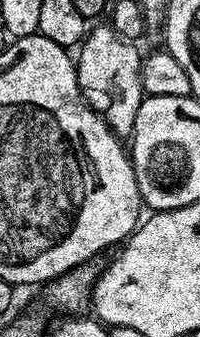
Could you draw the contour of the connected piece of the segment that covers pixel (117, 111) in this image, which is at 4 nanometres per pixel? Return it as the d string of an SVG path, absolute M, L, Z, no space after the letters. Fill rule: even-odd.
M105 25L99 26L98 29L90 28L86 32L85 40L76 50L77 82L87 104L109 124L118 137L125 139L133 132L135 115L139 115L139 107L143 100L143 53L137 50L138 46L134 42L124 41L116 29Z

